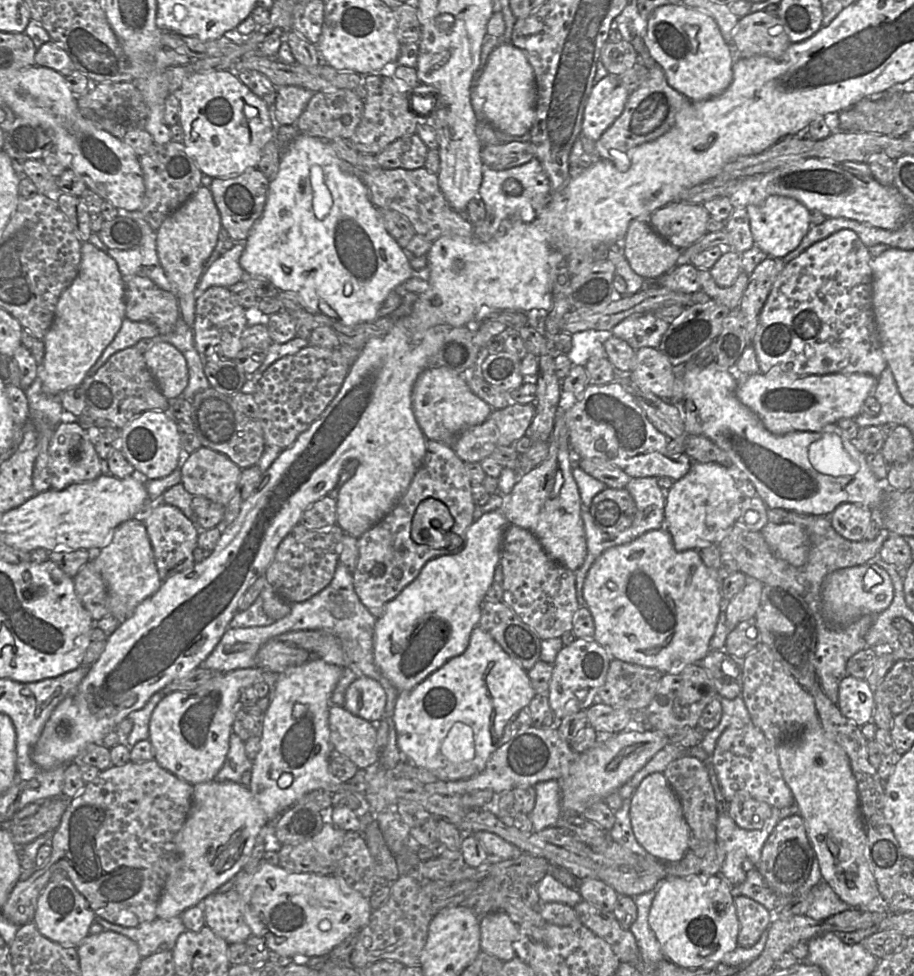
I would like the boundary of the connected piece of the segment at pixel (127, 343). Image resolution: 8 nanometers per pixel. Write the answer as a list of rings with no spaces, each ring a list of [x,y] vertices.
[[[125,317],[118,333],[90,368],[87,377],[94,375],[114,353],[133,347],[142,339],[155,336],[159,336],[159,331],[155,325],[148,322],[135,322]]]

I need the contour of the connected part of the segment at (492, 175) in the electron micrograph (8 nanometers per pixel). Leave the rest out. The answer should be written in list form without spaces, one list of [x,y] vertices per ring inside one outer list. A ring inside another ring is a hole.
[[[534,157],[525,164],[506,170],[484,168],[479,195],[485,203],[486,215],[481,222],[474,224],[473,235],[480,241],[489,241],[499,231],[503,222],[510,218],[519,218],[525,223],[533,222],[549,201],[550,183],[541,163]],[[509,178],[520,182],[522,193],[519,196],[511,196],[503,191],[503,183]]]

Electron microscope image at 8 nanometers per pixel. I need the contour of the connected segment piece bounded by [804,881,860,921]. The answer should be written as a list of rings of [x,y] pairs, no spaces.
[[[824,881],[815,885],[810,892],[813,894],[813,901],[804,915],[814,920],[825,920],[848,910],[860,910],[843,902]]]

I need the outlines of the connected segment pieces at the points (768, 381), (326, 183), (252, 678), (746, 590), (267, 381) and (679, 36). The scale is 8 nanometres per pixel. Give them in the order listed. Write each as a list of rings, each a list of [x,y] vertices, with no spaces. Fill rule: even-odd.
[[[760,372],[738,376],[737,398],[775,435],[794,431],[819,432],[843,418],[855,419],[877,384],[877,378],[862,373],[788,375],[784,372]]]
[[[299,133],[281,156],[279,170],[276,176],[269,182],[263,213],[245,240],[245,247],[239,263],[246,275],[267,278],[280,291],[296,292],[301,297],[303,307],[307,312],[323,314],[320,311],[319,304],[324,302],[338,314],[338,320],[343,325],[354,326],[359,323],[377,320],[379,318],[379,309],[391,291],[412,277],[418,276],[428,280],[428,270],[427,267],[426,270],[415,270],[412,268],[406,256],[406,249],[403,249],[387,232],[380,210],[370,200],[367,186],[359,176],[349,172],[349,166],[352,165],[339,158],[330,141]]]
[[[259,667],[237,669],[219,674],[189,691],[166,695],[154,708],[149,723],[149,737],[154,760],[170,773],[191,784],[213,780],[223,765],[232,724],[239,706],[241,689],[266,682],[274,695],[277,673]]]
[[[749,579],[744,588],[725,603],[724,610],[728,628],[732,629],[740,622],[755,617],[764,586],[757,579]]]
[[[307,346],[294,355],[285,356],[274,362],[260,377],[253,393],[258,405],[260,422],[266,446],[290,447],[298,436],[323,413],[329,403],[339,392],[349,371],[349,364],[338,348]]]
[[[663,5],[648,19],[644,37],[650,55],[664,70],[668,84],[689,101],[721,95],[733,80],[736,53],[727,44],[715,20],[705,11],[684,5]]]

